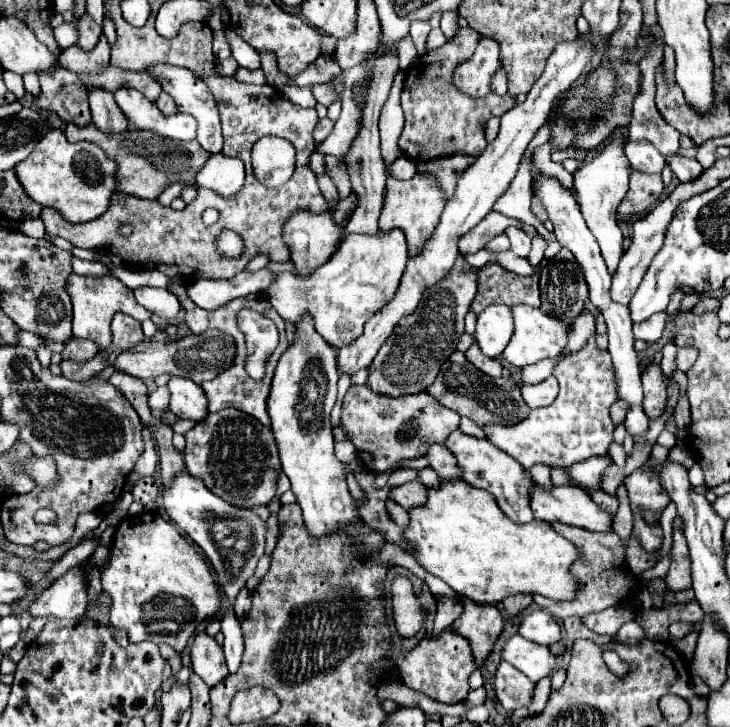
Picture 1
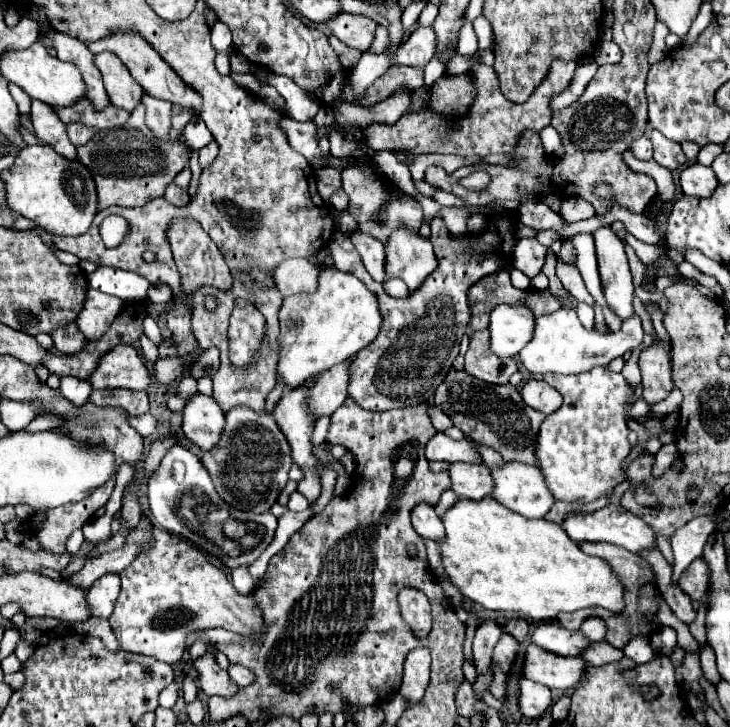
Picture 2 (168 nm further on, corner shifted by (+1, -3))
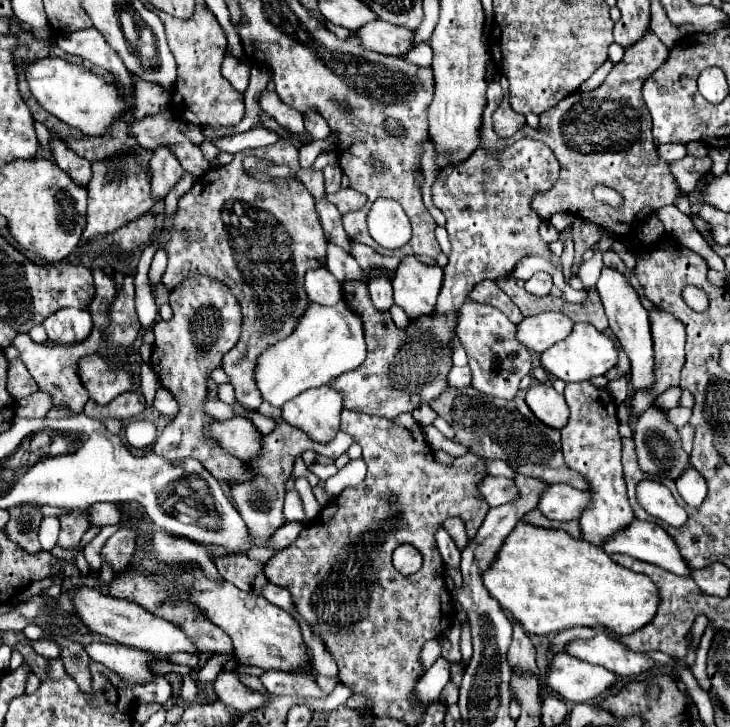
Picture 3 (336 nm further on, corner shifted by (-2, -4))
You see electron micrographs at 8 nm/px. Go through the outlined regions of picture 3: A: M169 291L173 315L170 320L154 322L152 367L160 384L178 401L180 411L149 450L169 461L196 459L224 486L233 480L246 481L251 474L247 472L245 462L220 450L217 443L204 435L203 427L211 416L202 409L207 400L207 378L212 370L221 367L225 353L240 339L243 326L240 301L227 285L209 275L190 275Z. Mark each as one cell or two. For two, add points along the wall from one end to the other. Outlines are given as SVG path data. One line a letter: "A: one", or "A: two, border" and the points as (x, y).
A: one

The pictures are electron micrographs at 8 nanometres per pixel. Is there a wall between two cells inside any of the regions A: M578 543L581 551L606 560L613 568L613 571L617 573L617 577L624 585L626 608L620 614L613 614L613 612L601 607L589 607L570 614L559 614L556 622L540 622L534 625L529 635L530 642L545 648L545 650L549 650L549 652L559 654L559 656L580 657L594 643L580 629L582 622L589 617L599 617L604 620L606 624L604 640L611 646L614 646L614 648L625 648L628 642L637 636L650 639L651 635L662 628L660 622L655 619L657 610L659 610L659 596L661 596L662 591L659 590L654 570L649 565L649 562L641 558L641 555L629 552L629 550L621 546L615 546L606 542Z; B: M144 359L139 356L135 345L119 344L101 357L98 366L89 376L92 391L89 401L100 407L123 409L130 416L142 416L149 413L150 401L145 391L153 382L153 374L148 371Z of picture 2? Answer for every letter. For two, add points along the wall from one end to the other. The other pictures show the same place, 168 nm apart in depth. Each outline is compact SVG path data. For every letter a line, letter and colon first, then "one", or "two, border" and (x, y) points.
A: two, border (554, 622), (567, 629), (579, 629)
B: two, border (92, 389), (120, 387), (144, 390)

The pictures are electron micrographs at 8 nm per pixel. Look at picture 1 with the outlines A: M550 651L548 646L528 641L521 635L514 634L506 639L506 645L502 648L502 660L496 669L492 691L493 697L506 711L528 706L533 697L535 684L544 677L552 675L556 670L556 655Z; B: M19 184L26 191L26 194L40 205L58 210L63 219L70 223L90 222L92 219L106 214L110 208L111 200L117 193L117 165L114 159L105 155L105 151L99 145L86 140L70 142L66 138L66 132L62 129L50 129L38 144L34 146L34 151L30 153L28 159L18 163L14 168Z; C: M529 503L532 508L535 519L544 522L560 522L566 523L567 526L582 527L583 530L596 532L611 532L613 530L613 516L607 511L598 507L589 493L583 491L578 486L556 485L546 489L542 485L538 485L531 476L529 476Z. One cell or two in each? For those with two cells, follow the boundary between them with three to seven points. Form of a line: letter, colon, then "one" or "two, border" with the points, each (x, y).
A: two, border (502, 660), (506, 660), (515, 666), (535, 683)
B: one
C: one

